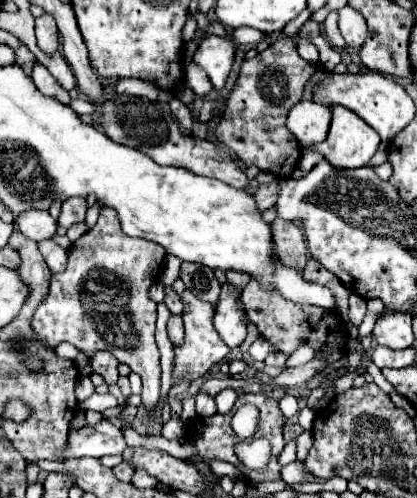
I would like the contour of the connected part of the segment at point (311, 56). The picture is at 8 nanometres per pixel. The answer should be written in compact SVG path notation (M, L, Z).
M302 39L302 41L298 43L298 53L300 53L300 57L306 59L308 63L312 63L312 65L318 63L318 49L316 49L308 39Z

